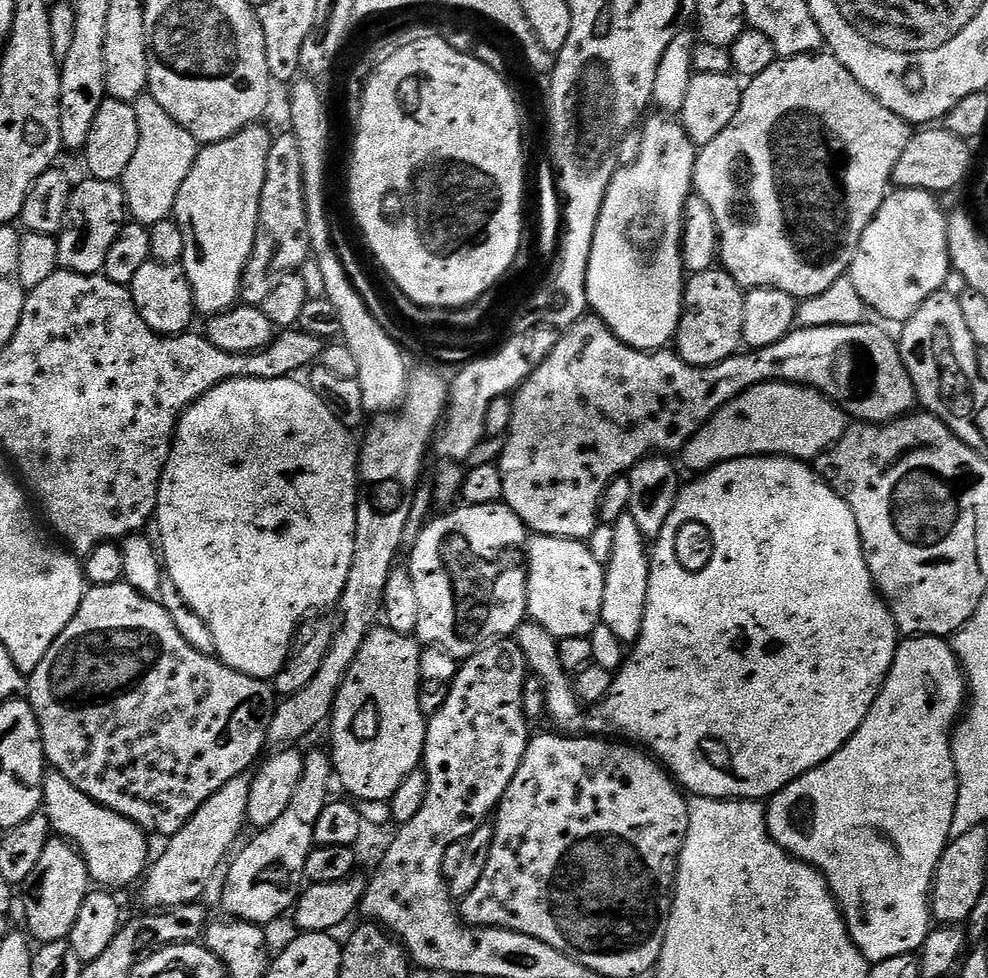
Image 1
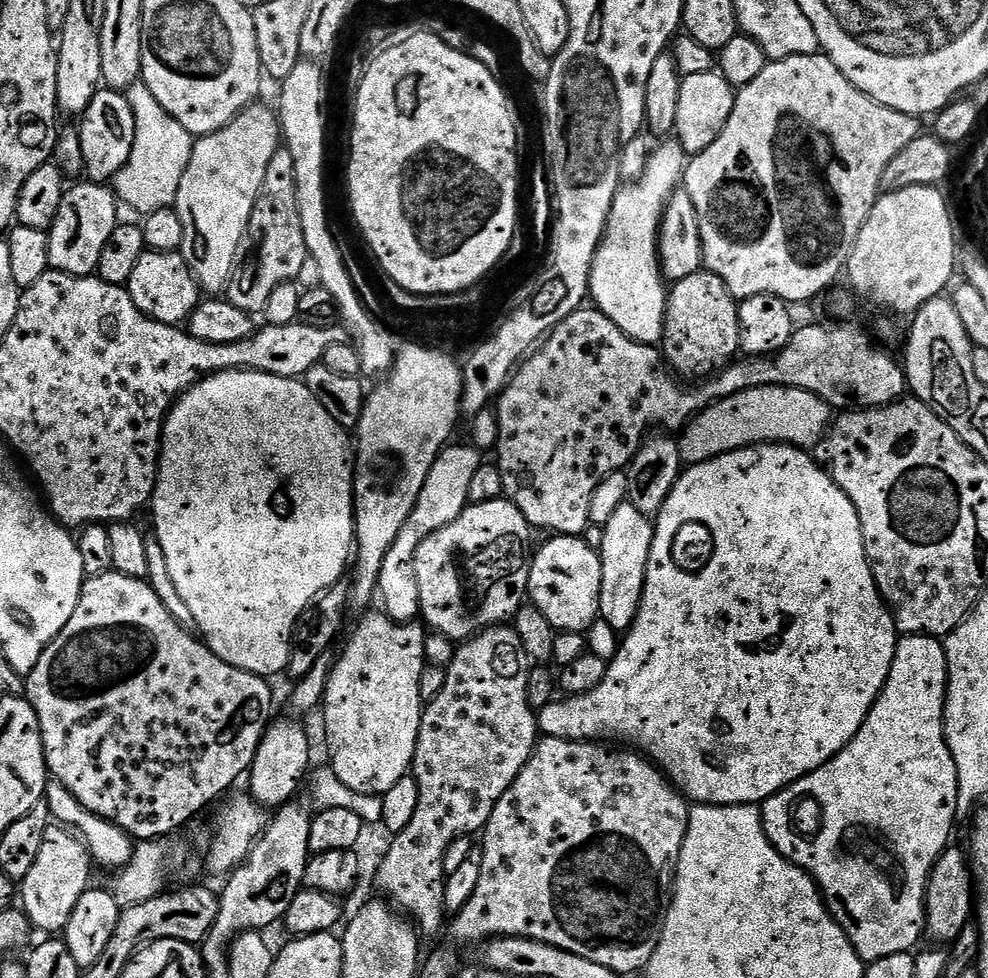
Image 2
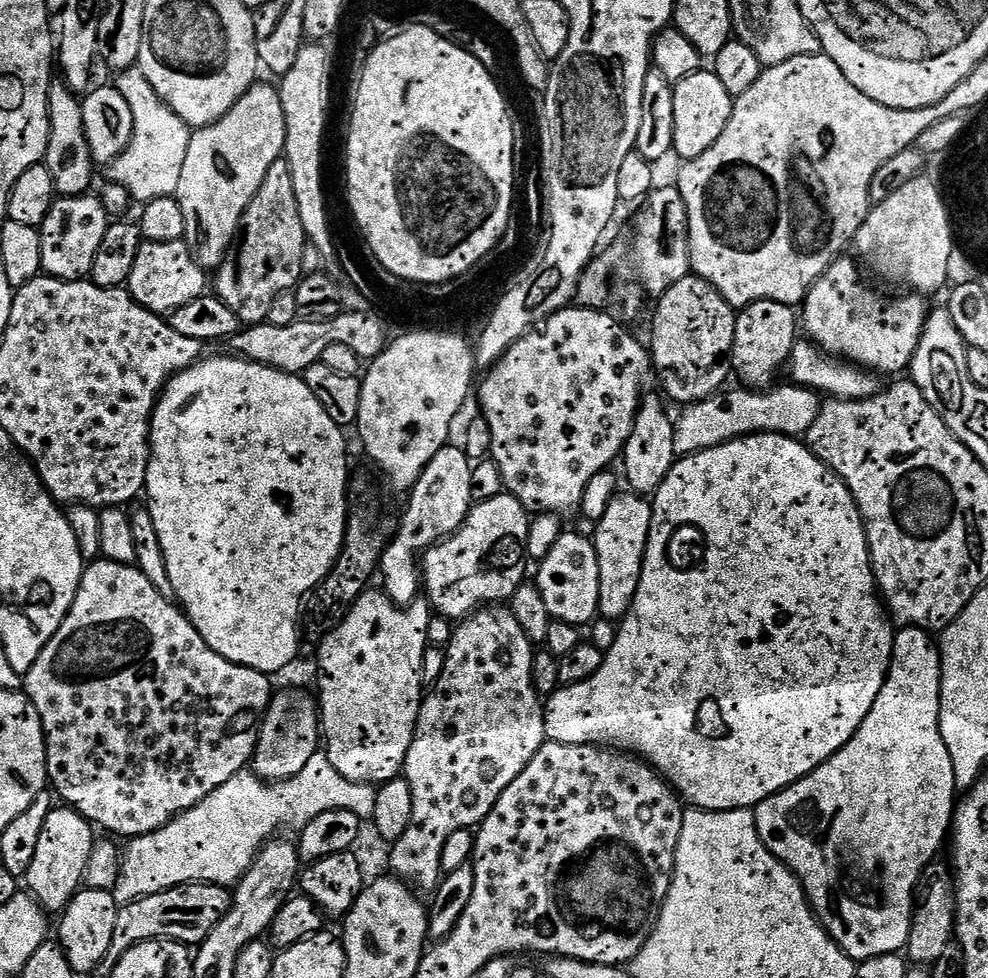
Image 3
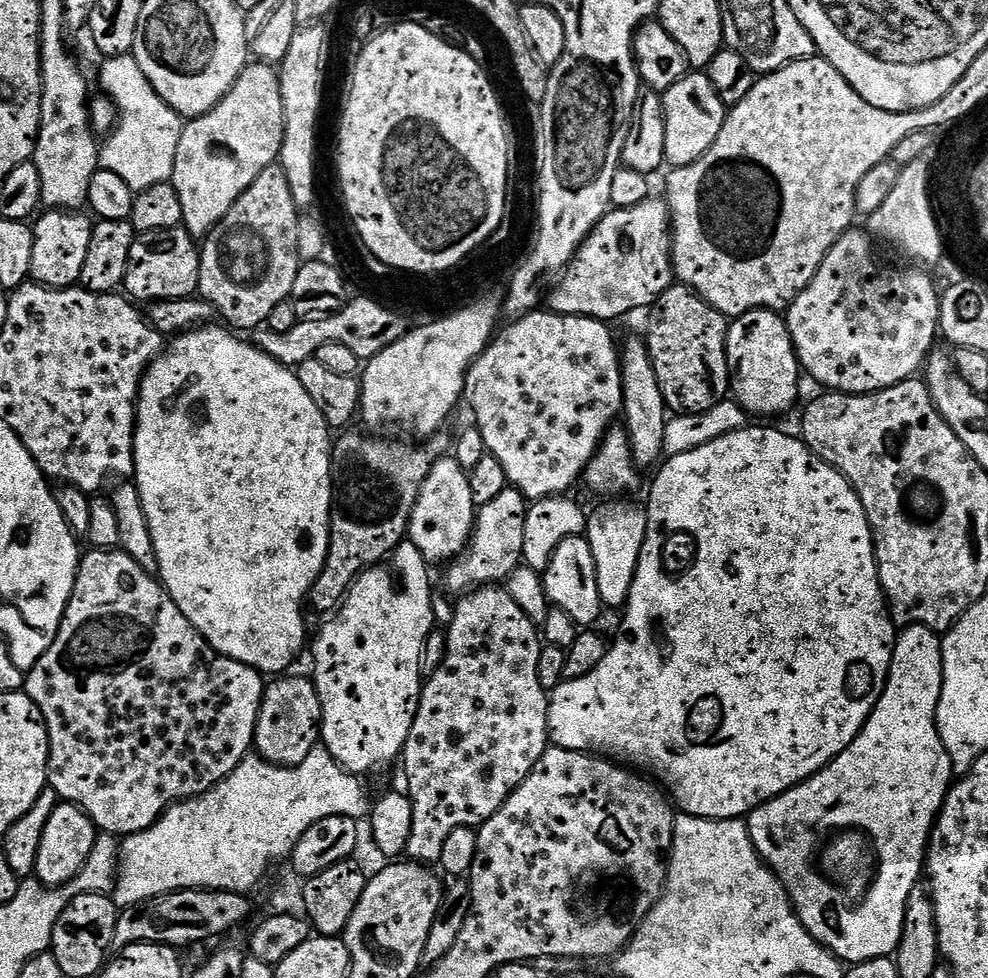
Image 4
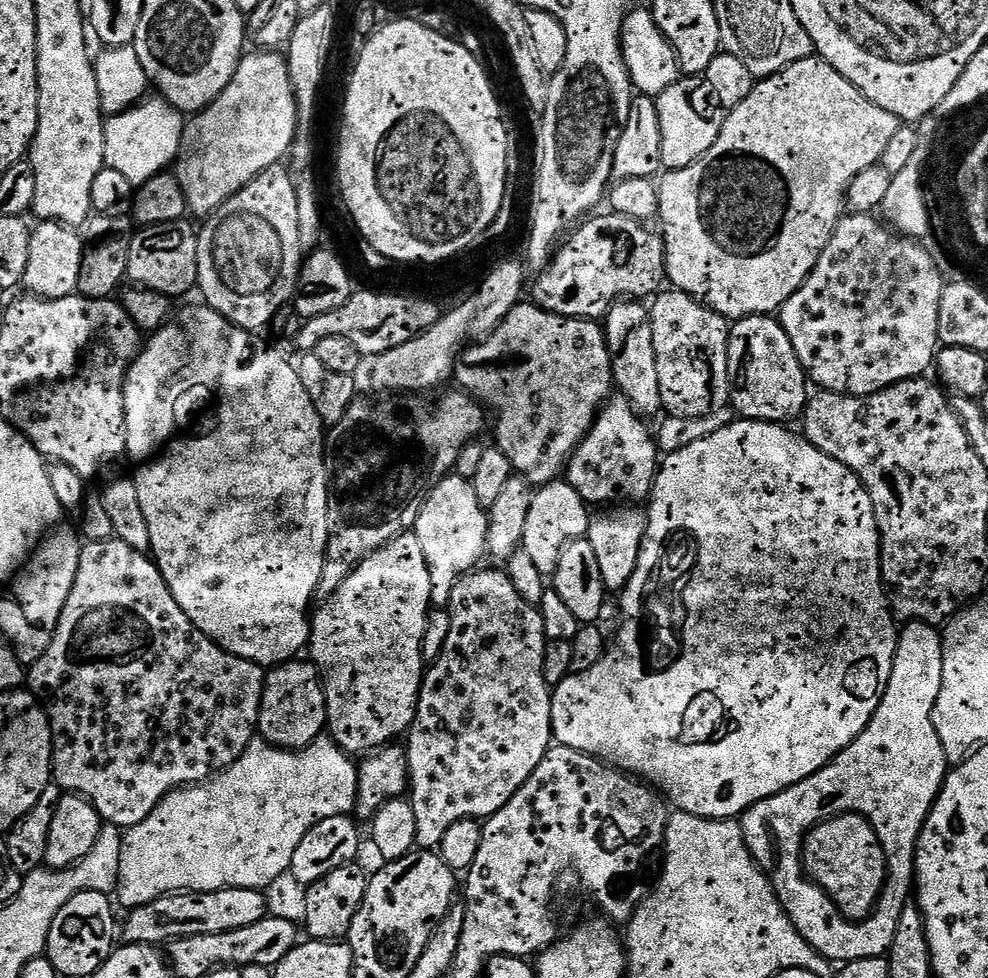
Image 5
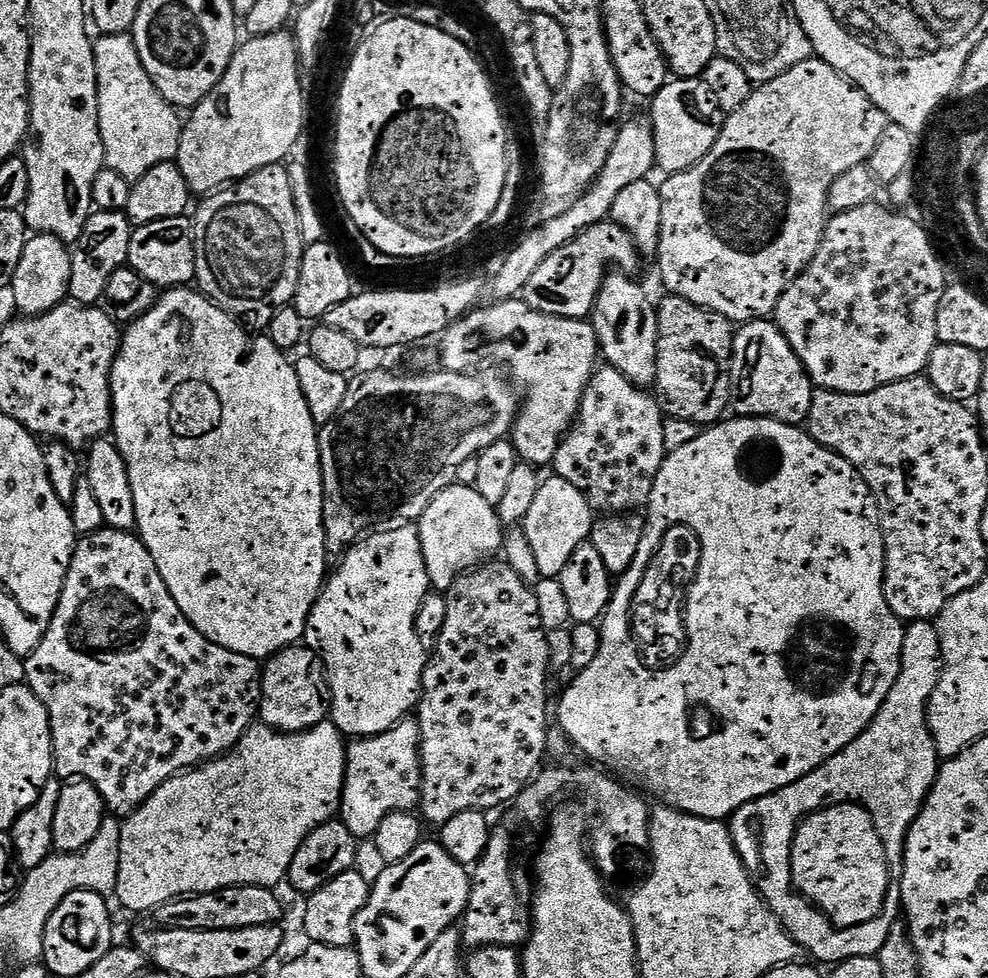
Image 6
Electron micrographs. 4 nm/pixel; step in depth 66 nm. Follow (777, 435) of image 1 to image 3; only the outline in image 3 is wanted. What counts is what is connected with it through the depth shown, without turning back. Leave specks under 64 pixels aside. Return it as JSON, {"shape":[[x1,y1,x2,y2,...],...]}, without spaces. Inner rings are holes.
{"shape":[[799,386,773,387,771,390,721,391,697,404,687,405,674,423,674,450,677,457,689,456,740,436,755,436,757,432,781,432,784,436,803,437,810,430,822,403,817,393]]}

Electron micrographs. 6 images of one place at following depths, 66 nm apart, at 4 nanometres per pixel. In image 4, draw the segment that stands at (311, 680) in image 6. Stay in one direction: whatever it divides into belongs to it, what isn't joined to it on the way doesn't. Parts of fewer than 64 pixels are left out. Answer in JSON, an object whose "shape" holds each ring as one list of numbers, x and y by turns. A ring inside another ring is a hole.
{"shape":[[284,674,264,689,260,717,256,723,254,748,259,755,284,768,293,768,302,762,321,743,320,724,322,702,316,689,315,679]]}

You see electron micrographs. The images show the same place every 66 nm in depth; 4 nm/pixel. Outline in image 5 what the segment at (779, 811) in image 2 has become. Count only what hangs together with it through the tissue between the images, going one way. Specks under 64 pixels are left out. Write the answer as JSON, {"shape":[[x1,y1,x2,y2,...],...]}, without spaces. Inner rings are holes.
{"shape":[[919,622,905,623,898,632,890,682,882,694,878,710,872,715,859,738,842,749,829,764,822,766,822,770,810,774,810,778,802,778,802,782,750,806,739,821,750,854,759,868,768,875,768,881,774,886,790,922,794,922,798,934,802,934,802,938,806,938,806,942,810,942,810,946,829,961,847,962,861,956,887,954,894,942,894,930,898,930,898,918,902,918,902,910,913,895,916,843,938,798,940,787,944,785,944,778,950,771,946,750,942,750,938,730,934,730,932,721,934,702,938,702,938,690,942,690,943,657,944,641,939,627],[844,813,860,813,872,824,881,846,884,847,887,860,884,891,872,915,864,920,849,920,845,917,824,889,806,875,804,867,805,837,817,824]]}

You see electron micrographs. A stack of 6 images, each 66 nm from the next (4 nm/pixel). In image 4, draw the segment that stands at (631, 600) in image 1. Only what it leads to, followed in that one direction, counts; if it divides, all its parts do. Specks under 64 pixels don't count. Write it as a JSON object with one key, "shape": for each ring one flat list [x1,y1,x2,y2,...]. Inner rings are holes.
{"shape":[[610,500,587,517,586,539,594,554,596,581,601,603,608,609,619,609,627,603,630,586,640,561,642,546,647,540,648,513,645,507,628,500]]}

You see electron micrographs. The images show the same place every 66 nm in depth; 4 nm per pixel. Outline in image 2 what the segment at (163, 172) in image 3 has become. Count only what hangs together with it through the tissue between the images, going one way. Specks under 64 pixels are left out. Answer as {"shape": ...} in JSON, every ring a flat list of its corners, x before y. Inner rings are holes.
{"shape":[[142,82,127,89,126,96,127,107,134,110,136,137,134,150,130,150,130,162,118,170,114,191,123,207,125,204,140,212,141,217,146,217,175,205,182,174,186,174,186,166,190,162,194,137,188,133,186,126,182,126,182,122,178,122,161,106,158,98,154,98,154,94]]}

